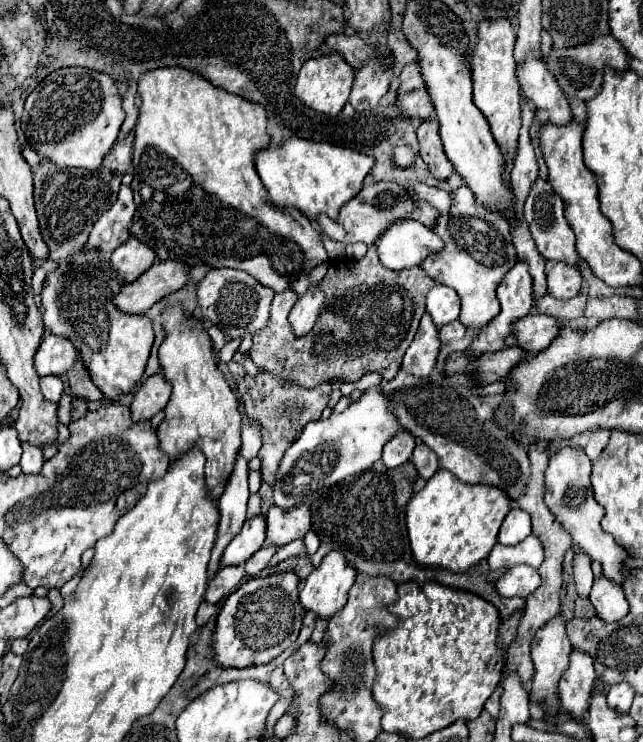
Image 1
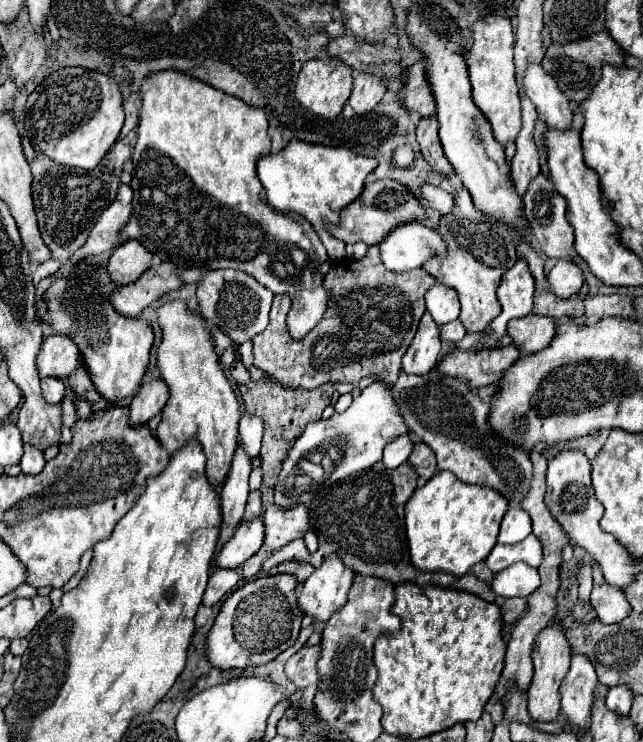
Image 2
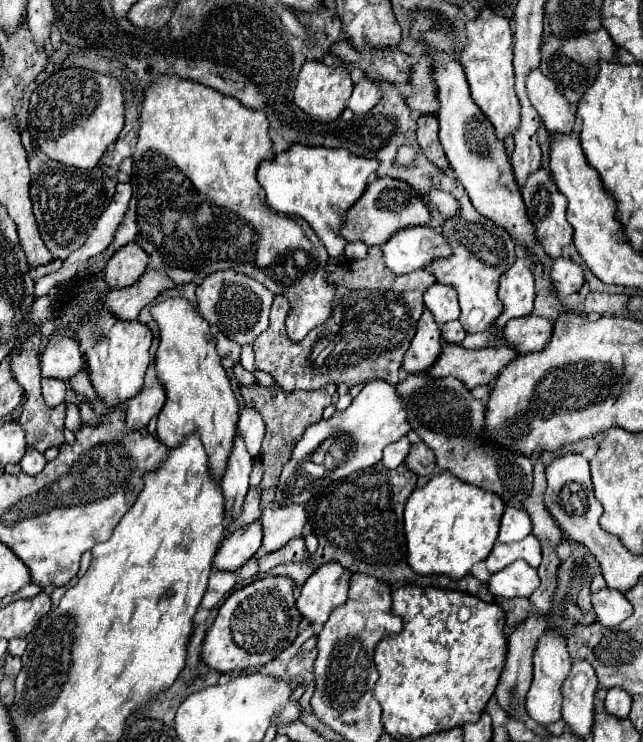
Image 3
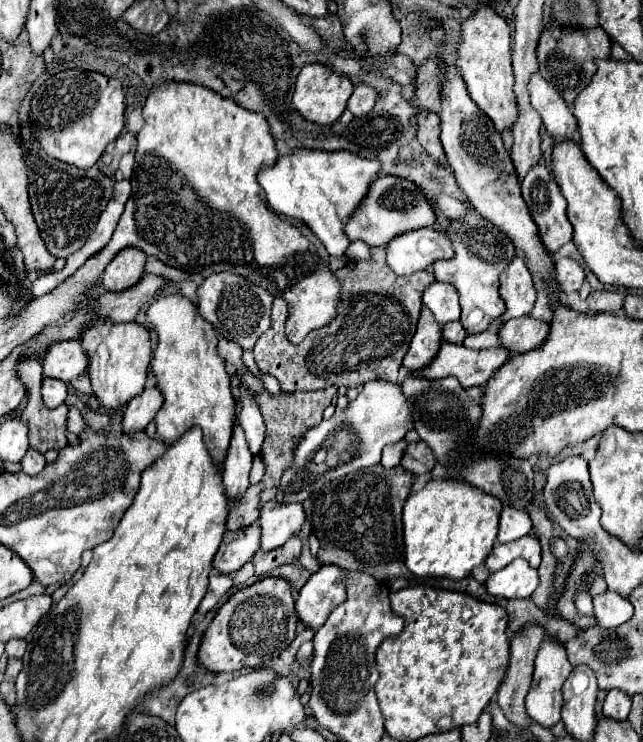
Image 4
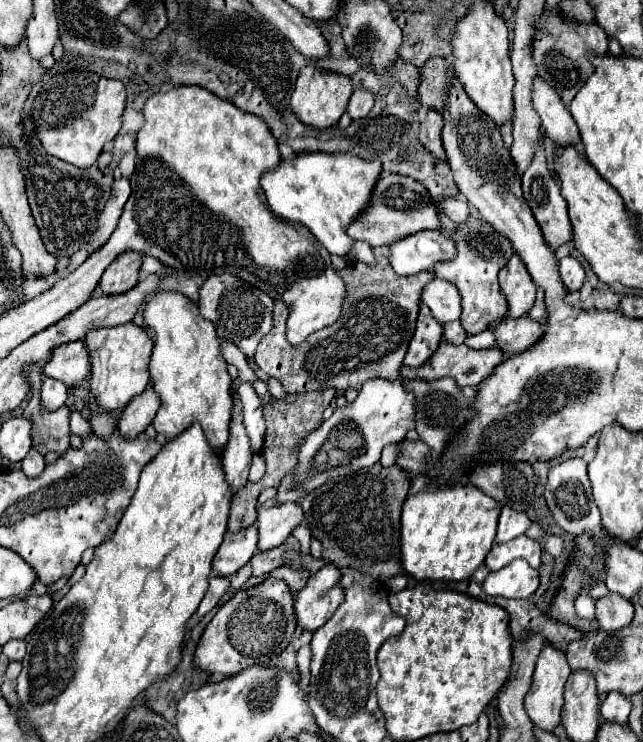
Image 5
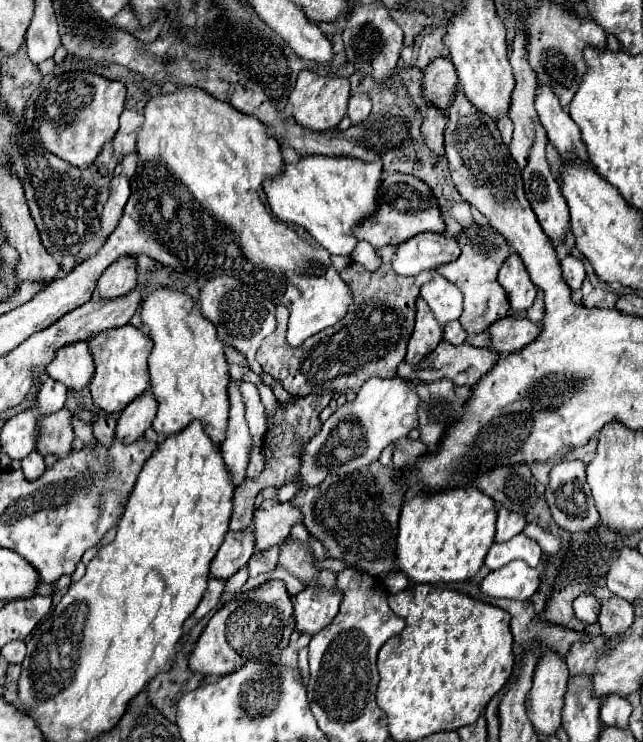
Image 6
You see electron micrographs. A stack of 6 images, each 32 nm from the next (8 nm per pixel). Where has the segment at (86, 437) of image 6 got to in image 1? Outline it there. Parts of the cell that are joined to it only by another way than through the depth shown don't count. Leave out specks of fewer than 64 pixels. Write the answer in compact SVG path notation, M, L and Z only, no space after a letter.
M64 392L62 400L58 400L58 418L62 424L70 424L70 410L72 410L72 396L68 392Z

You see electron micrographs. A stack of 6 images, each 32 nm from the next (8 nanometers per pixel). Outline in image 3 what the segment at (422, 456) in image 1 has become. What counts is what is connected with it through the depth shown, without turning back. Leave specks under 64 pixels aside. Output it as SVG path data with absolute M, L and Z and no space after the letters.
M424 442L412 444L410 454L408 454L408 458L404 460L404 464L406 464L414 474L418 474L418 476L432 476L434 470L436 470L434 452L432 452Z

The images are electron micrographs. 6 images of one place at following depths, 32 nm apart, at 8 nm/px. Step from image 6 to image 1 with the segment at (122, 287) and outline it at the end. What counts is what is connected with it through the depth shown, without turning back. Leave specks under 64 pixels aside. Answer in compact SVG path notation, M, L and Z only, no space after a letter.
M130 236L120 248L112 254L112 266L118 270L118 278L124 282L134 282L144 270L148 270L154 262L156 254L142 244L136 236Z

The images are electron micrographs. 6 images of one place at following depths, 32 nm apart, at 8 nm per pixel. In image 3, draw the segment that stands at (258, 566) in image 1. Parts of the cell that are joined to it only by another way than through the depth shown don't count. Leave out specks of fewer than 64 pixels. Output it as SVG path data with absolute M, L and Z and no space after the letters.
M252 556L236 574L238 574L238 578L240 578L240 582L244 582L244 580L248 580L248 578L252 578L252 576L256 576L256 572L258 572L258 558L256 556Z

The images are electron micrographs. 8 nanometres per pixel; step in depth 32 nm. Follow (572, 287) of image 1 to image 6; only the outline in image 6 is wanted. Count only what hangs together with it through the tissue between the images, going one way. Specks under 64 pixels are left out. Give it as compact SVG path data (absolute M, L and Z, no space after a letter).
M566 256L560 260L560 268L562 268L562 278L570 286L570 290L578 290L584 282L584 276L586 276L584 264L574 256Z

